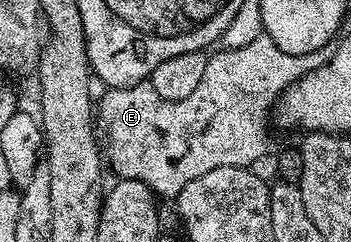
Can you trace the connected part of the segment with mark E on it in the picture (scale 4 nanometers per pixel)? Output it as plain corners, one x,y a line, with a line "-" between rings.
261,33
258,37
254,37
254,41
250,41
250,45
242,45
242,49
230,49
229,51
220,49
217,50
217,55
214,54
209,58
208,64
206,65
206,74
202,77
202,82
199,83
198,89
194,89
194,93
190,93
190,97
186,97
182,101
178,101
177,103
171,103
170,101
166,101
162,97
158,97
158,93
154,93
154,85
150,81
145,81
143,83
139,83
138,85
134,85
133,87
113,87
111,89
105,90
103,93
104,96
99,96
98,99
98,131
102,136
102,151
106,156
107,162
108,159
112,162
112,167
117,172
115,173
119,178
122,179
137,179
138,181
142,181
149,187
149,189
155,193
157,196
163,197
163,195
169,195
169,197
175,197
179,195
180,190
186,185
190,185
190,181
194,181
194,177
202,177
202,173
210,173
210,169
222,169
223,167
247,167
251,168
252,163
256,163
260,158
263,157
264,154
268,151
268,115
273,114
274,108
276,106
276,100
279,99
282,92
286,90
294,81
298,81
303,75
305,75
308,71
314,71
317,67
320,66
322,59
319,54
315,55
291,55
290,53
282,53
282,49
278,49
278,45
274,45
274,41
270,41
270,37

